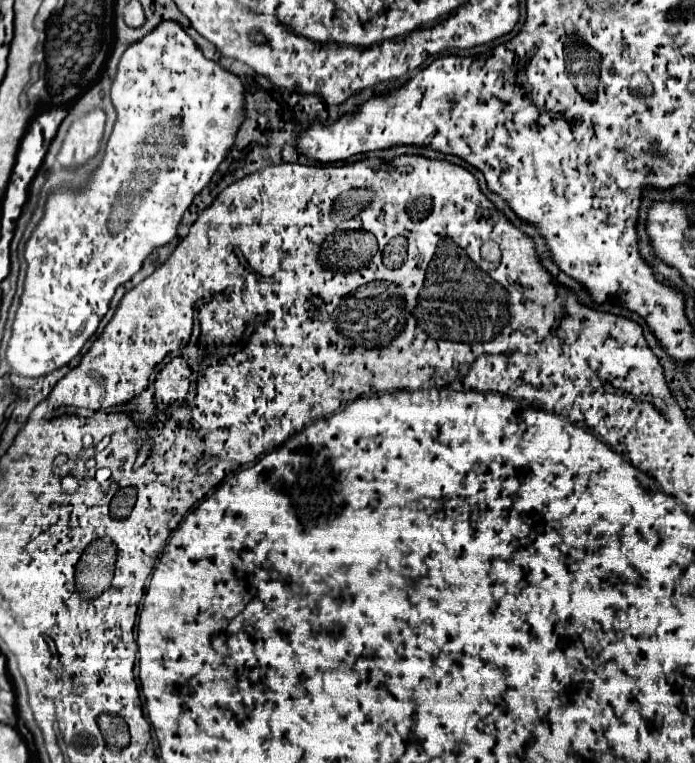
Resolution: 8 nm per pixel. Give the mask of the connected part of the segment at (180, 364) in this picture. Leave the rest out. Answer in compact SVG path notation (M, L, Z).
M184 357L172 359L172 363L168 363L156 377L154 387L156 387L156 397L162 401L170 401L170 403L182 403L188 397L188 389L190 389L190 367L186 365Z

